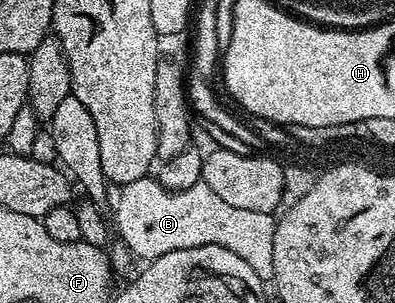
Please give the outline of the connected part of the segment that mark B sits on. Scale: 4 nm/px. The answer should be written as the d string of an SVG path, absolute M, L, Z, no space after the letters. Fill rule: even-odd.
M146 176L144 178L138 178L136 181L123 184L119 191L121 192L119 193L118 199L116 201L116 209L114 211L114 219L112 215L112 221L117 236L118 233L120 235L119 240L125 246L127 246L127 248L129 248L130 252L135 258L140 259L140 257L142 257L142 260L149 261L155 259L158 256L163 256L164 253L175 252L176 249L199 248L200 245L218 245L220 248L230 249L232 253L248 262L248 265L250 265L252 269L255 270L256 275L260 277L264 283L268 283L273 280L274 270L272 269L272 244L273 238L275 237L276 219L272 213L257 213L251 211L250 209L233 208L232 205L227 205L224 201L221 201L220 197L216 197L216 195L212 193L211 189L209 189L209 187L207 187L206 183L204 182L199 182L196 185L190 187L190 189L172 192L163 188L163 186L161 186L159 181L157 181L155 178Z

